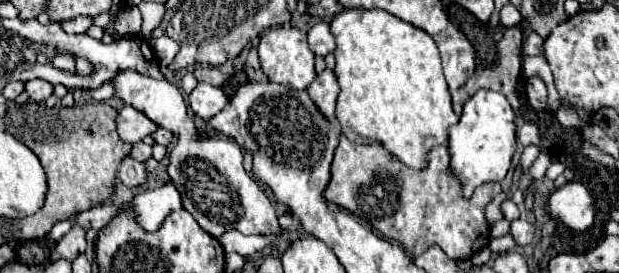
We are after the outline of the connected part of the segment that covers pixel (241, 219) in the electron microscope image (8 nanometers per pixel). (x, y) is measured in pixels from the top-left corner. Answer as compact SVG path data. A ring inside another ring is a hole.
M132 70L114 78L116 96L146 114L154 124L174 134L174 144L168 152L168 176L182 196L182 206L194 216L194 220L214 238L220 238L228 230L242 234L274 234L282 236L284 230L278 224L274 206L266 194L258 188L242 166L242 148L232 138L208 136L188 118L188 108L180 90L168 80L154 80Z

